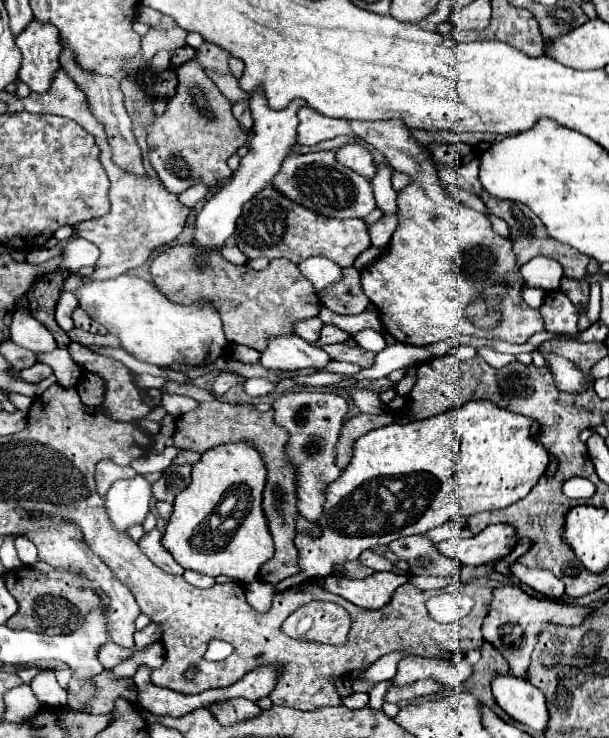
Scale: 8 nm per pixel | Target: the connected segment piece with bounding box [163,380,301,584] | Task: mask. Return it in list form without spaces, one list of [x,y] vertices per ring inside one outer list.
[[[167,380],[163,386],[163,392],[167,394],[179,394],[179,396],[191,396],[201,402],[197,410],[191,410],[175,420],[173,428],[173,444],[179,450],[193,450],[203,454],[205,450],[227,444],[227,442],[237,442],[237,440],[249,440],[257,450],[263,454],[265,466],[267,466],[267,484],[263,492],[263,514],[267,520],[269,534],[273,536],[275,542],[275,554],[261,566],[259,570],[259,580],[267,584],[277,584],[279,580],[285,580],[289,576],[295,576],[301,572],[299,566],[299,550],[295,546],[295,536],[297,536],[297,470],[295,464],[287,458],[287,442],[289,442],[289,432],[281,430],[281,426],[273,420],[273,410],[269,412],[257,412],[251,410],[243,404],[225,404],[213,398],[211,392],[191,386],[191,384],[177,384],[173,380]]]

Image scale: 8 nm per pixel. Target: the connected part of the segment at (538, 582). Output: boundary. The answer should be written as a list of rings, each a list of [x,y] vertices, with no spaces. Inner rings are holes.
[[[513,562],[509,566],[509,576],[517,578],[519,582],[527,584],[529,588],[541,592],[547,598],[559,598],[565,590],[563,582],[557,580],[553,574],[549,574],[549,570],[531,570],[519,562]]]

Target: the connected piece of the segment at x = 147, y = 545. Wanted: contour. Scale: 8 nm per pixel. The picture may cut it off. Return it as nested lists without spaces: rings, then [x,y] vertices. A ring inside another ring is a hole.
[[[153,528],[151,532],[145,532],[143,534],[143,538],[139,540],[139,548],[141,548],[141,552],[155,564],[155,566],[159,566],[161,570],[165,570],[165,572],[169,572],[169,574],[183,574],[183,566],[179,566],[177,562],[175,562],[175,558],[171,556],[171,552],[161,544],[161,538],[163,538],[163,534],[157,530],[157,528]]]

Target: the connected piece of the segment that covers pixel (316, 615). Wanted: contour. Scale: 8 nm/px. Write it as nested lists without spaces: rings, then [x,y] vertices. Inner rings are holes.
[[[329,602],[305,604],[297,608],[285,622],[283,632],[289,638],[319,642],[319,644],[343,644],[349,632],[349,614]]]

